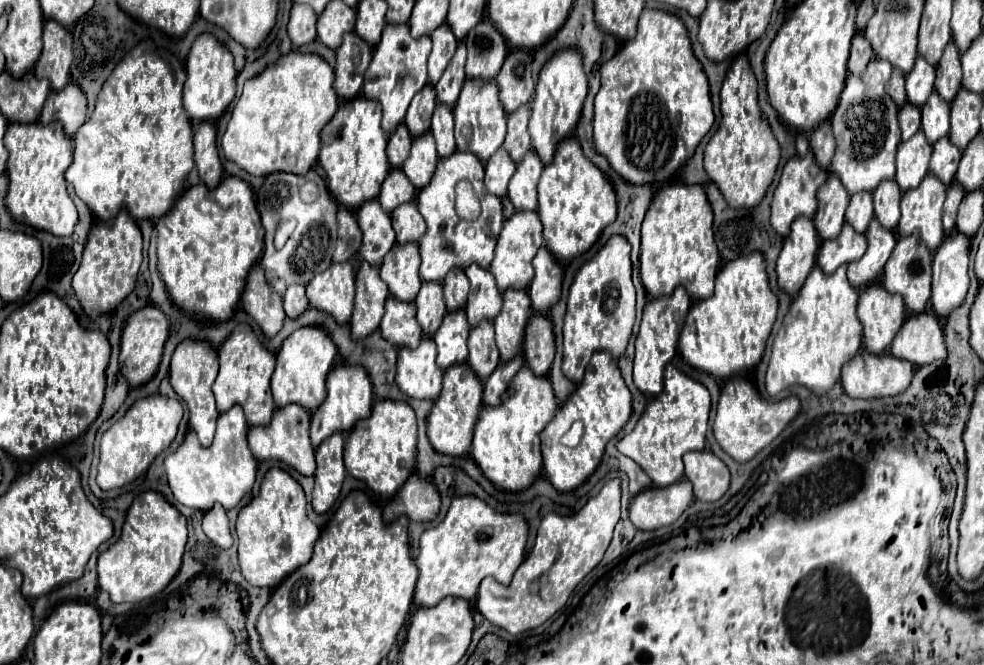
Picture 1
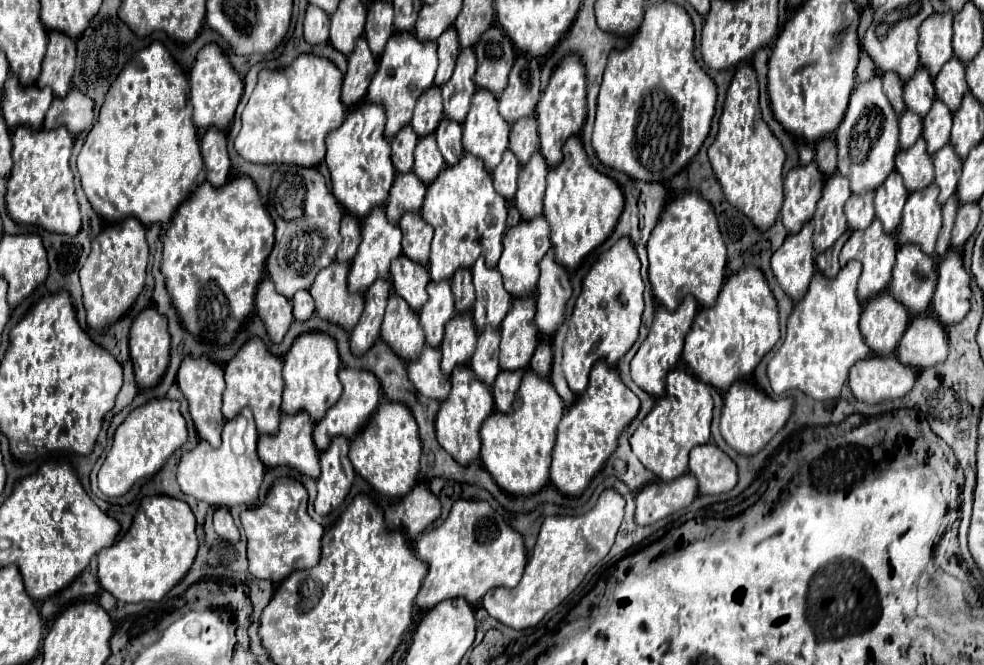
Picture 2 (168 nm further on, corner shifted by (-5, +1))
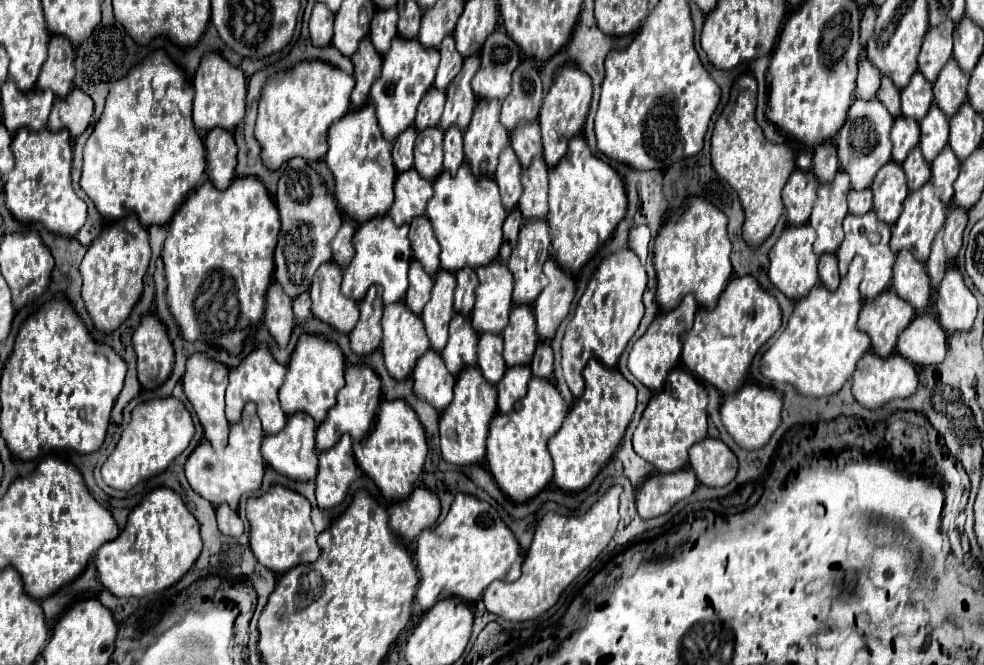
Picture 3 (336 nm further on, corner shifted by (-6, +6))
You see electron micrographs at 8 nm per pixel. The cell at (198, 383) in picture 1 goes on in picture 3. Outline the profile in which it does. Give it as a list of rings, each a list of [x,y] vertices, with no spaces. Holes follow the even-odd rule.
[[[194,353],[186,361],[186,373],[184,373],[182,385],[184,385],[184,393],[186,393],[188,401],[192,403],[194,411],[204,427],[204,437],[212,443],[212,447],[216,451],[222,451],[224,445],[228,443],[228,429],[230,429],[230,423],[224,415],[224,391],[228,385],[228,367],[214,359],[208,359],[204,353]]]

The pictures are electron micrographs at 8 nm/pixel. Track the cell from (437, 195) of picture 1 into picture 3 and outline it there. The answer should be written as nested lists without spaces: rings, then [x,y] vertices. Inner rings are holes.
[[[468,163],[460,165],[456,175],[442,171],[436,177],[434,197],[428,201],[426,215],[442,247],[440,269],[452,273],[462,267],[476,269],[498,257],[502,247],[502,223],[506,219],[506,209],[500,201],[496,181],[490,177],[476,177]]]

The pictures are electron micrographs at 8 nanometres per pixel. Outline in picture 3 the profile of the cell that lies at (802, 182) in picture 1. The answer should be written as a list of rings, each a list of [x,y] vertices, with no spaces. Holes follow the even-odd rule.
[[[796,169],[790,175],[782,191],[782,201],[790,225],[804,225],[808,221],[816,201],[816,189],[818,189],[818,179],[812,171]]]

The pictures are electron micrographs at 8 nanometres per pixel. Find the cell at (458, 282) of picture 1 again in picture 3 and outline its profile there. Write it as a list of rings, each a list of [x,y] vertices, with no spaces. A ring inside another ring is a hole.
[[[460,269],[456,271],[456,293],[454,293],[454,309],[464,313],[464,315],[470,315],[472,313],[472,305],[474,305],[474,291],[476,291],[476,285],[478,285],[478,277],[474,273],[474,269]]]

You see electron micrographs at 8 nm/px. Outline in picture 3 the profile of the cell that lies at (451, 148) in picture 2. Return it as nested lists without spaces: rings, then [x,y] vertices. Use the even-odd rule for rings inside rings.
[[[452,125],[444,131],[444,169],[456,173],[456,169],[464,163],[462,151],[462,131]]]

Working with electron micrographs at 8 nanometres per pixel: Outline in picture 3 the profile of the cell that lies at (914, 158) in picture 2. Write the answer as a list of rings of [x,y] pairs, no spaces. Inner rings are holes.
[[[914,147],[914,149],[908,153],[908,157],[906,157],[906,161],[902,163],[902,167],[904,167],[904,173],[906,173],[906,177],[908,177],[908,189],[910,189],[910,191],[914,191],[914,189],[918,189],[920,185],[924,185],[926,181],[930,181],[930,165],[924,161],[922,151],[920,151],[918,147]]]

